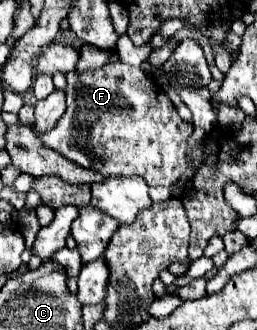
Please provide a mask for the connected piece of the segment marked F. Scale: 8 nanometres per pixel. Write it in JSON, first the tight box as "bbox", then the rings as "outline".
{"bbox":[32,62,192,186],"outline":[[[110,62],[98,70],[86,70],[82,74],[70,72],[66,74],[66,102],[68,108],[64,116],[58,120],[54,130],[38,132],[32,126],[32,132],[40,138],[46,148],[56,150],[64,158],[84,166],[98,170],[104,176],[142,176],[148,186],[174,186],[180,176],[188,170],[188,138],[192,134],[192,126],[184,122],[166,92],[152,80],[150,74],[142,72],[136,66],[124,62]]]}

